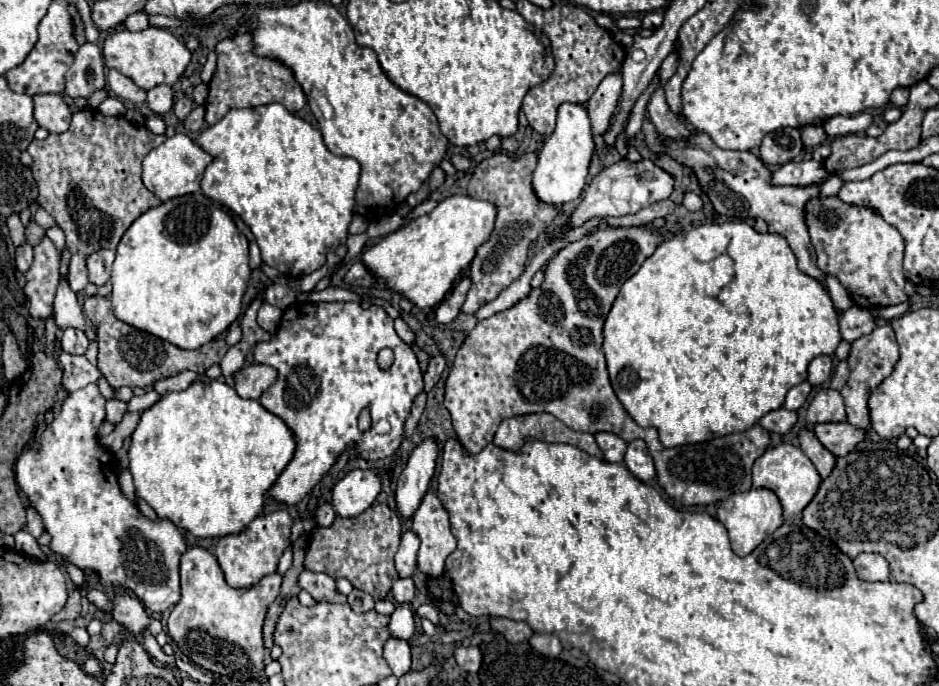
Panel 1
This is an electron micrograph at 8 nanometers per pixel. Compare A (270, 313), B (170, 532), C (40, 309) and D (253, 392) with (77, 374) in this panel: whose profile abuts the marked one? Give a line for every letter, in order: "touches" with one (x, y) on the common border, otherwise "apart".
A: apart
B: touches (81, 387)
C: apart
D: apart

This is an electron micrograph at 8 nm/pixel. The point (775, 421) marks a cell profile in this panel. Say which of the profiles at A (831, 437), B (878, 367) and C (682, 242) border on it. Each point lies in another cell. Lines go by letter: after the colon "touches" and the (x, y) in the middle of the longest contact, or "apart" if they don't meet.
A: apart
B: apart
C: touches (767, 413)

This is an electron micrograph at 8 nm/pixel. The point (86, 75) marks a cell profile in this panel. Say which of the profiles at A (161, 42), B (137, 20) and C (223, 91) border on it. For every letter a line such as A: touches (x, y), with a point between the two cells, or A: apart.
A: touches (103, 58)
B: apart
C: apart

